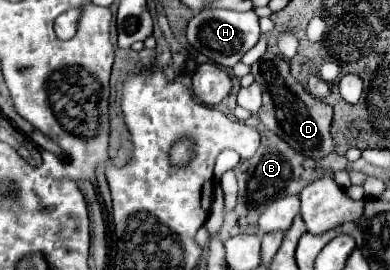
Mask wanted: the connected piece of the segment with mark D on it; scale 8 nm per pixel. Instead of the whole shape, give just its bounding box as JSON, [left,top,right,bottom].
[251,52,335,160]

